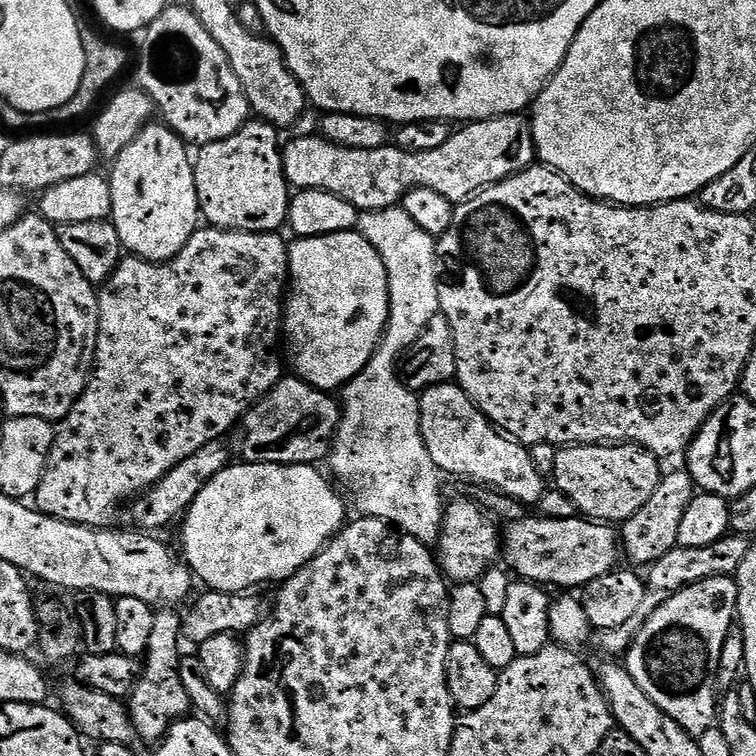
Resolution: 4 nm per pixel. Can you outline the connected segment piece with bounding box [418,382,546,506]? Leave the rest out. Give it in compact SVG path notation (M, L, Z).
M455 382L439 384L419 393L420 429L426 454L441 473L485 484L520 504L539 505L546 491L545 473L534 466L531 451L520 441L495 428L480 407Z

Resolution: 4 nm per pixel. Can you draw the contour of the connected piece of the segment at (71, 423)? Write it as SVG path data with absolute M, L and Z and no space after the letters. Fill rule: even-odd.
M201 226L196 229L190 242L186 242L182 251L174 259L163 264L155 264L153 260L142 260L134 255L121 259L116 273L99 289L100 333L96 343L96 363L84 393L76 399L75 406L67 416L55 425L48 465L34 497L35 507L45 512L47 516L56 516L71 524L85 524L88 528L112 528L120 516L120 507L127 500L135 501L149 488L153 488L165 474L174 470L178 462L202 450L202 446L227 437L227 432L235 424L237 427L243 421L248 409L282 379L286 372L286 364L282 359L282 325L286 285L290 280L288 274L290 244L282 237L283 235L274 232L231 232L225 228Z

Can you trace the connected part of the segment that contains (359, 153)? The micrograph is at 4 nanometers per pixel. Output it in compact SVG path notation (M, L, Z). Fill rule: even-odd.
M527 115L496 116L493 120L474 120L457 127L452 136L438 150L422 150L407 152L395 146L385 146L374 150L358 150L350 146L336 144L333 140L325 140L323 135L300 136L283 145L284 173L293 189L322 190L330 194L338 194L346 202L360 209L361 212L373 212L383 208L397 207L407 192L415 188L438 190L442 198L450 198L453 204L461 204L470 199L483 188L502 182L524 168L533 167L537 159L536 143L532 133L532 122Z

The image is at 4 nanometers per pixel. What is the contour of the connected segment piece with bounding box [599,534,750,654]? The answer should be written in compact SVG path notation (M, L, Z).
M729 534L718 542L711 543L710 546L682 547L677 545L677 548L670 550L670 554L662 554L662 558L658 558L647 569L644 597L638 614L634 614L634 618L630 618L630 622L626 622L622 626L601 631L599 633L601 646L608 652L627 653L628 647L632 645L632 640L640 632L641 624L648 621L648 616L654 614L654 610L658 610L658 606L662 606L662 602L666 602L674 594L678 594L686 586L697 584L711 576L735 577L742 558L746 558L749 543L747 537Z

